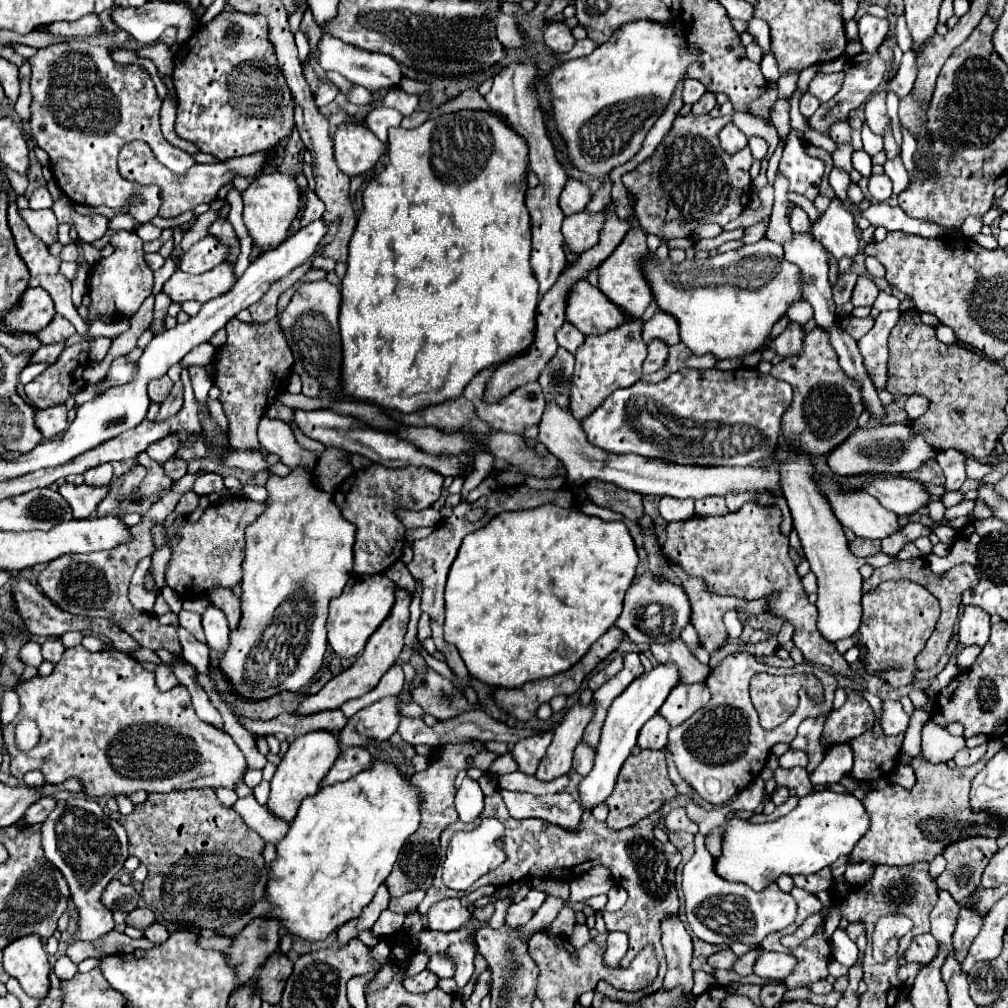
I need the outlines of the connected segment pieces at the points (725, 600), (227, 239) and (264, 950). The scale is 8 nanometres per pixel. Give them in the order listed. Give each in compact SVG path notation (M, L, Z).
M673 567L673 571L677 573L677 577L681 579L683 587L685 587L685 593L689 595L689 601L691 601L691 607L693 607L693 627L697 629L699 633L699 639L703 643L703 647L709 651L709 653L715 653L719 651L725 643L727 643L727 631L725 631L725 625L723 625L723 615L727 611L744 612L751 615L761 615L765 613L767 609L767 599L757 599L757 601L741 601L741 599L735 599L735 597L717 597L717 595L711 595L707 593L705 589L705 583L697 577L689 577L681 571L677 571L677 567Z
M219 219L219 221L215 221L215 223L211 225L209 233L211 233L211 235L217 235L223 243L227 243L227 245L231 247L231 255L227 257L227 261L235 263L235 259L237 259L237 255L239 255L239 239L237 239L231 223L229 223L227 219Z
M255 917L239 933L239 937L235 937L231 949L225 953L229 955L231 965L237 969L237 985L243 985L255 977L257 967L261 967L279 947L279 931L281 923L277 923L277 919Z

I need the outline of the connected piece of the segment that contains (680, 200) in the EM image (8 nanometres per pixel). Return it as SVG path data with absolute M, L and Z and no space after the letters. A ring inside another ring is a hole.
M693 113L677 117L655 153L635 171L623 175L623 185L637 193L635 213L647 233L653 233L659 239L691 237L699 225L719 223L725 227L741 215L743 207L749 203L749 167L753 163L753 155L749 147L735 155L721 151L719 131L731 121L731 117L711 119L707 115L697 117Z

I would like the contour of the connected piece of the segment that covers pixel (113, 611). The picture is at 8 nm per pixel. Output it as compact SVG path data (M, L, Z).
M199 471L197 475L185 475L173 487L169 493L165 493L159 501L151 505L151 509L145 513L143 521L131 529L133 541L119 545L111 551L97 551L97 553L85 553L85 555L63 555L61 559L55 559L45 567L45 571L39 575L39 585L43 593L63 611L69 611L73 615L85 615L85 617L107 617L115 625L119 625L125 633L135 637L143 647L147 649L167 649L169 653L181 653L181 643L177 639L175 625L161 625L155 615L137 611L131 601L127 599L127 587L131 581L131 575L145 555L153 555L157 551L153 541L153 525L163 523L169 513L173 513L179 497L193 487L195 479L199 475L205 475L207 471Z

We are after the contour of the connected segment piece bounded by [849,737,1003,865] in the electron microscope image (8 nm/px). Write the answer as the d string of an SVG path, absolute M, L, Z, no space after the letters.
M993 737L989 741L989 749L987 749L985 757L979 763L971 765L971 767L961 767L961 769L959 767L949 769L943 763L931 763L923 755L913 757L913 769L915 769L915 775L917 775L917 783L915 783L915 787L911 791L901 789L899 785L889 785L889 787L885 787L881 791L875 789L875 791L869 791L865 795L863 805L871 815L871 829L861 837L861 843L857 843L857 853L849 855L849 863L867 861L871 865L879 865L879 863L885 863L885 865L909 865L909 863L915 863L915 861L933 861L935 855L943 853L943 849L949 843L957 841L957 839L975 837L975 835L997 837L999 835L997 821L991 819L985 813L973 813L971 811L971 807L969 807L969 783L983 769L983 763L987 763L1001 747L1003 747L1003 741Z

